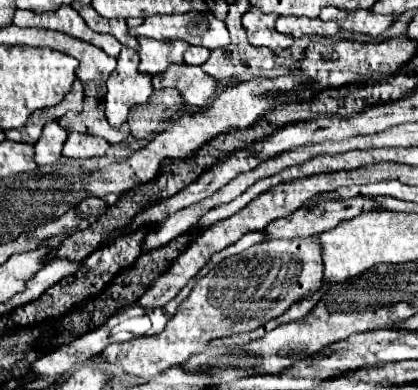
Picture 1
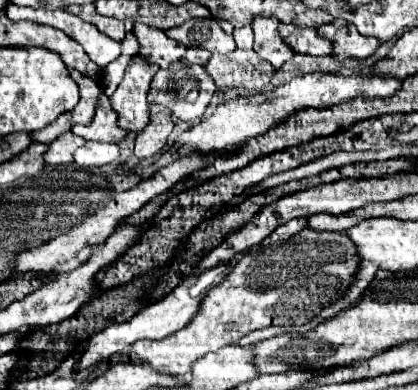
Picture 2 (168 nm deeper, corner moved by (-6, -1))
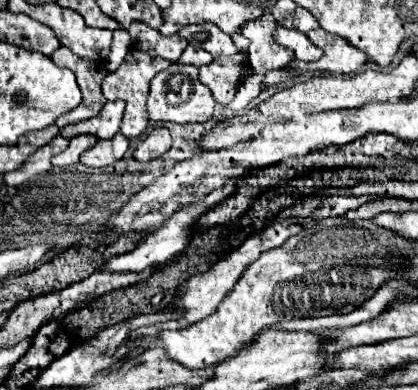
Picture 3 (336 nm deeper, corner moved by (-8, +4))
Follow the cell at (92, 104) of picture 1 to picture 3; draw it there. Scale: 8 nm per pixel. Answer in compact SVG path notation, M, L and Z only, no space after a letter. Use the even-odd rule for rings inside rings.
M108 101L96 117L88 119L88 121L80 121L76 125L66 125L62 129L62 135L66 139L70 139L78 133L90 133L100 139L114 137L122 123L122 111L124 111L124 101Z

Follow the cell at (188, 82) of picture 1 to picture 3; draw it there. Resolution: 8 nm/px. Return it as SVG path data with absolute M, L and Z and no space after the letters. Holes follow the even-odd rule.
M172 63L166 71L158 73L150 83L148 95L148 117L150 121L172 121L172 123L204 123L214 113L214 97L206 85L198 79L198 69L192 65Z

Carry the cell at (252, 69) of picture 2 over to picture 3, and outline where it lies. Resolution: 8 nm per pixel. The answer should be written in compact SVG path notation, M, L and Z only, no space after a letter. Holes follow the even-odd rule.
M240 51L234 57L214 59L210 65L200 67L200 83L204 83L214 99L222 105L228 105L234 99L236 81L242 77L242 71L248 71L246 53Z

